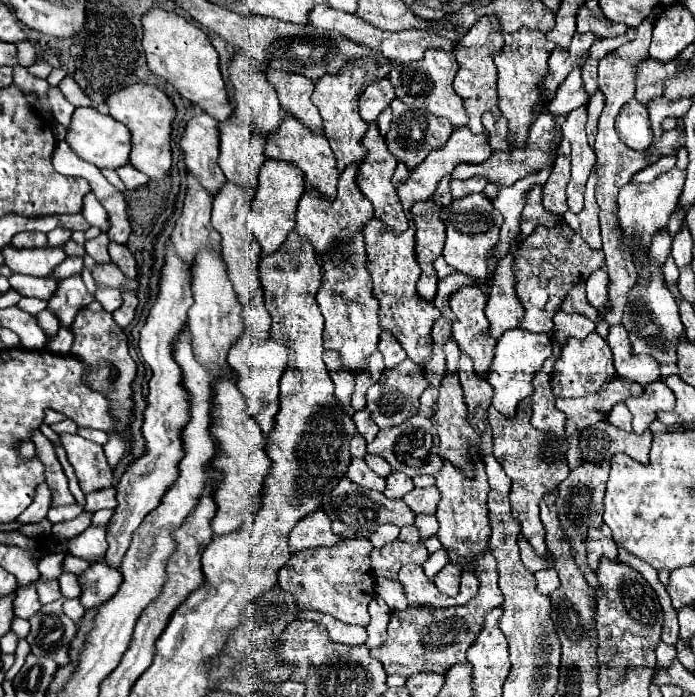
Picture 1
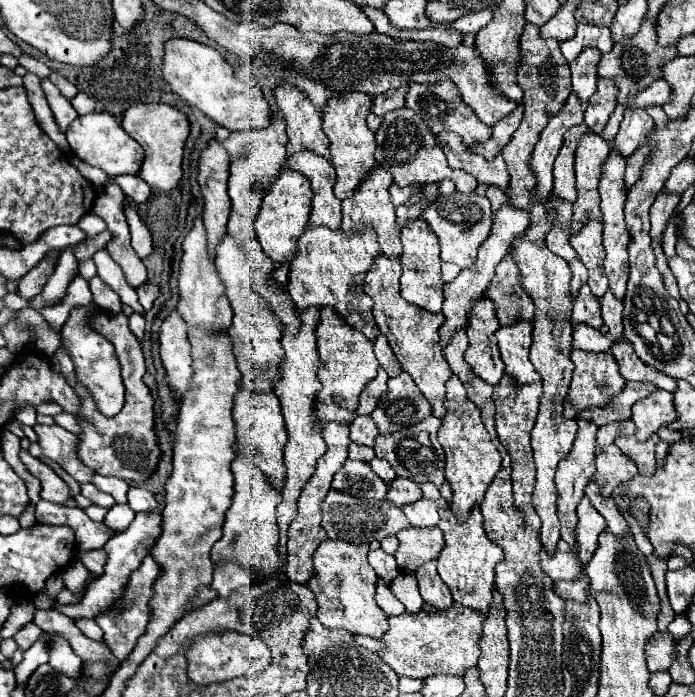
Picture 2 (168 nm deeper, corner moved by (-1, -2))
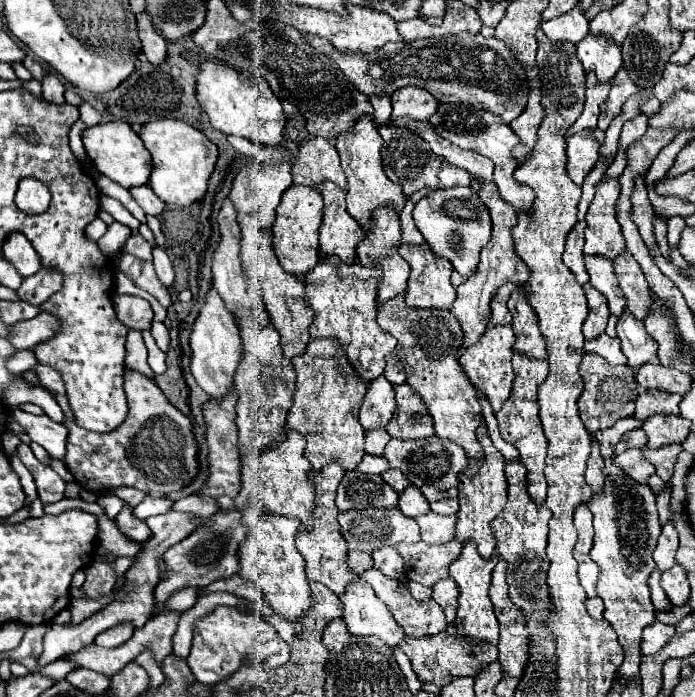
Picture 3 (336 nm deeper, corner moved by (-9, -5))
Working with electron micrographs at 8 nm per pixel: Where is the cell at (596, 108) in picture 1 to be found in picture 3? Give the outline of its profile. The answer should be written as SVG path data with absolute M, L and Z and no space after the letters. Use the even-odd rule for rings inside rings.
M621 68L621 70L615 74L615 78L613 78L611 92L609 92L607 100L603 102L603 110L601 110L601 114L599 114L599 124L597 124L597 128L605 132L607 126L611 124L611 120L621 114L621 108L623 108L623 104L627 102L627 98L629 98L631 94L635 94L635 92L639 92L639 86L635 86L635 84L631 82L631 78L627 76L627 72Z

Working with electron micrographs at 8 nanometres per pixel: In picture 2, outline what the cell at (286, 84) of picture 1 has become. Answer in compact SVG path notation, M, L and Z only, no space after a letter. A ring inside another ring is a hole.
M283 83L275 89L275 101L287 121L287 157L299 151L313 151L329 159L329 139L321 129L321 115L309 97L297 87Z

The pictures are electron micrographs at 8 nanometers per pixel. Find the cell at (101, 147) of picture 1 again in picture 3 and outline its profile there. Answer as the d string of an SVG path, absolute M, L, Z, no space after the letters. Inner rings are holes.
M105 122L105 124L91 126L91 128L83 130L81 140L83 140L85 150L89 154L89 160L95 164L95 168L103 176L111 178L113 182L121 184L123 188L131 188L131 186L139 186L139 184L149 182L149 174L153 170L151 154L147 152L141 138L137 136L137 132L131 130L129 124L125 124L125 122Z

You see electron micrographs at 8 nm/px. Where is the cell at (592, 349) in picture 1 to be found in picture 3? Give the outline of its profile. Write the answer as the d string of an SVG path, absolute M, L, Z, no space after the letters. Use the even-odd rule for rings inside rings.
M585 354L579 364L579 374L585 382L585 388L577 402L579 418L589 432L613 426L619 418L627 418L635 412L633 402L637 398L637 386L635 386L635 372L631 366L611 366L599 354Z

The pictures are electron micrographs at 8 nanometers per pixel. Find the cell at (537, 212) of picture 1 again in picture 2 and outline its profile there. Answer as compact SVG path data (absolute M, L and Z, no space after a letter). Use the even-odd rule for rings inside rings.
M551 199L549 207L555 207L557 217L551 227L551 231L545 237L545 243L549 251L553 251L557 257L565 261L577 259L575 249L569 245L569 235L571 235L571 217L573 217L573 205L563 201L563 199Z

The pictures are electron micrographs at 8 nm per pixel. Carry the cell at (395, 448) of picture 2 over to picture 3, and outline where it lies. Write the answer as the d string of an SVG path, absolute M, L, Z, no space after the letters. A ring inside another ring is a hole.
M429 436L419 440L389 440L389 444L385 446L385 458L391 468L401 470L409 478L409 482L417 488L425 484L433 484L439 490L453 488L457 486L457 474L467 466L465 450L457 446L453 440L439 436Z

